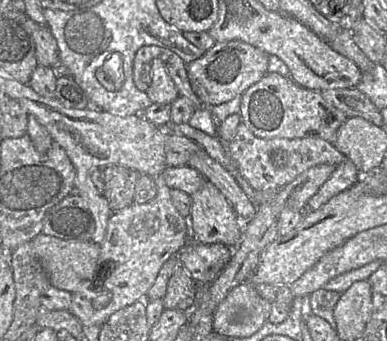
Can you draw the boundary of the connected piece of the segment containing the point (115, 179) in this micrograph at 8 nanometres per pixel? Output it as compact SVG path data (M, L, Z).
M108 165L102 169L104 180L103 195L112 212L133 204L135 185L140 173L121 165Z

